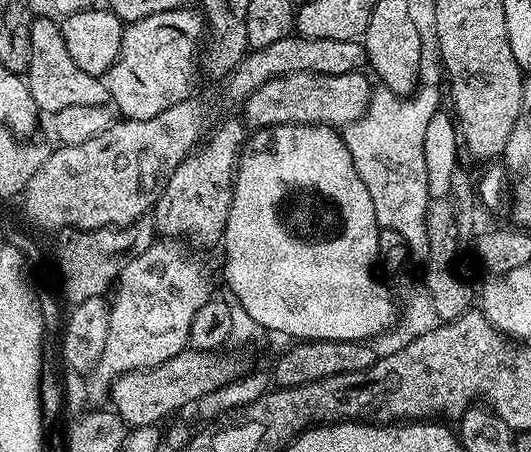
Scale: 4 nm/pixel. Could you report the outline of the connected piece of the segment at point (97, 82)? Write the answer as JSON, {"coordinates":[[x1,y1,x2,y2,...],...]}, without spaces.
{"coordinates":[[51,19,30,20,29,29,29,65,25,72,27,88,33,93,33,101,40,112,50,113,57,109,65,109,68,103,77,105,104,105,108,102,106,82,98,75,85,73,80,69,73,57,69,57,69,49,65,49,62,26]]}

